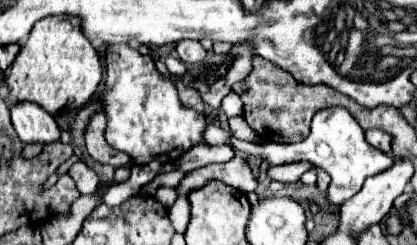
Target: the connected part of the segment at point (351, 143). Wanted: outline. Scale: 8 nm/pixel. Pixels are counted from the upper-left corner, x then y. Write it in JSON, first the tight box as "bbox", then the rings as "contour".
{"bbox":[203,107,393,207],"contour":[[[329,107],[319,111],[313,117],[311,123],[311,133],[305,141],[301,143],[249,143],[228,135],[227,131],[215,124],[208,124],[203,134],[204,141],[209,145],[231,144],[235,149],[239,149],[241,153],[249,155],[249,157],[261,157],[263,161],[267,161],[269,165],[285,165],[285,163],[295,163],[295,161],[309,161],[315,167],[325,169],[331,177],[331,182],[327,189],[327,201],[335,207],[339,207],[343,201],[351,199],[361,187],[363,181],[371,175],[383,173],[393,165],[393,159],[389,155],[385,155],[383,151],[371,147],[365,137],[363,137],[363,129],[357,125],[357,121],[351,117],[349,111],[345,111],[343,107]]]}

